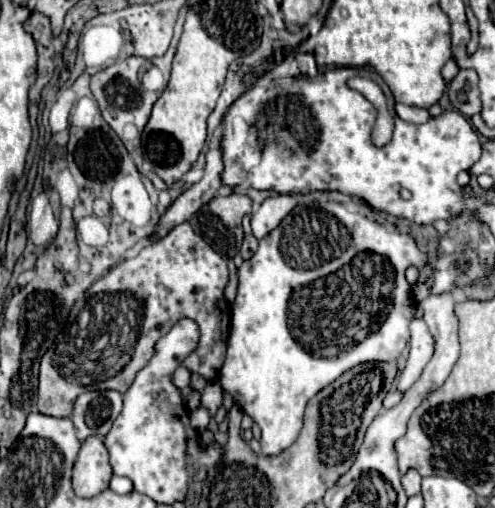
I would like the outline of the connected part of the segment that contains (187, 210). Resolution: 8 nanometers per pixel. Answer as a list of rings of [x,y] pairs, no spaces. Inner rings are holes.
[[[209,150],[207,152],[207,166],[203,178],[187,188],[159,218],[155,236],[163,238],[171,228],[183,224],[189,216],[193,216],[203,204],[207,204],[215,192],[221,188],[221,172],[223,172],[223,160],[221,160],[221,150]]]

